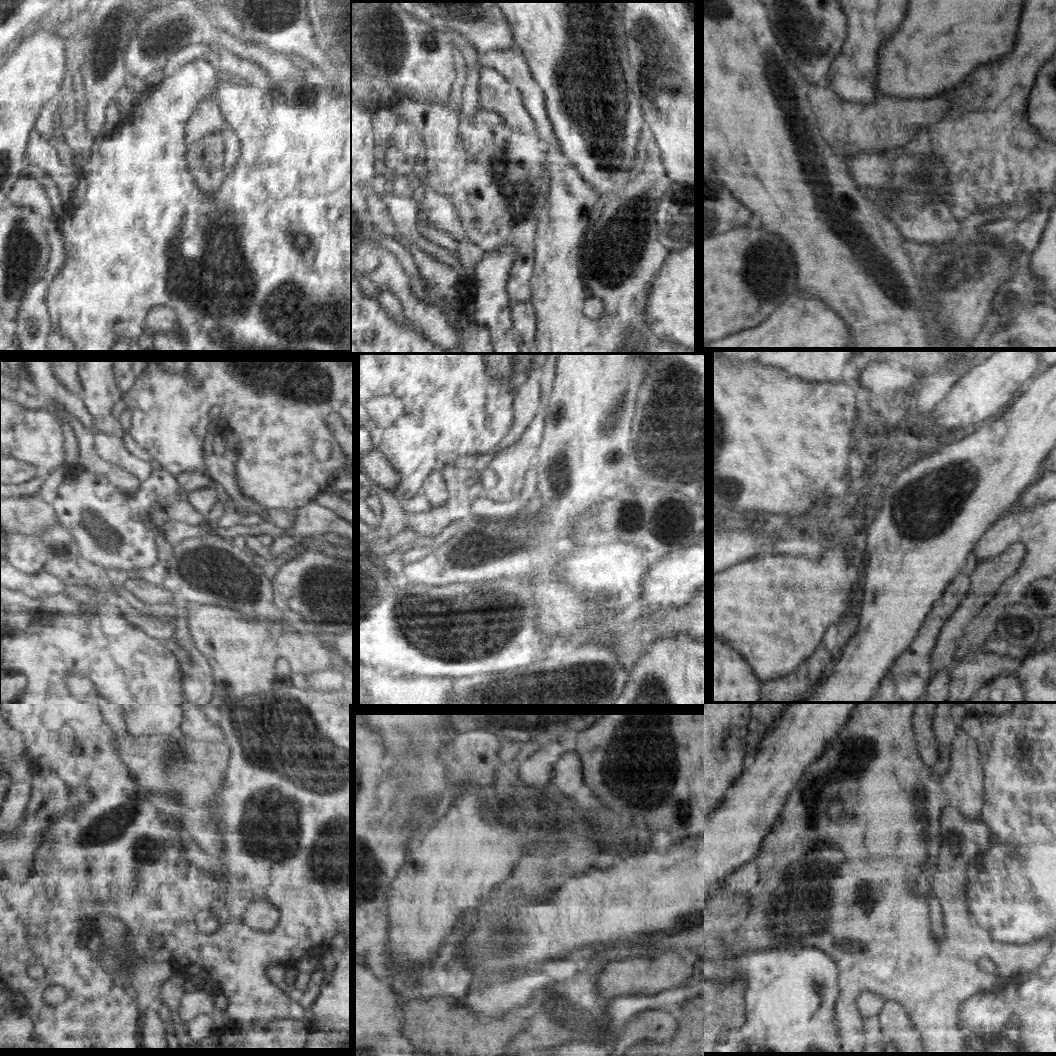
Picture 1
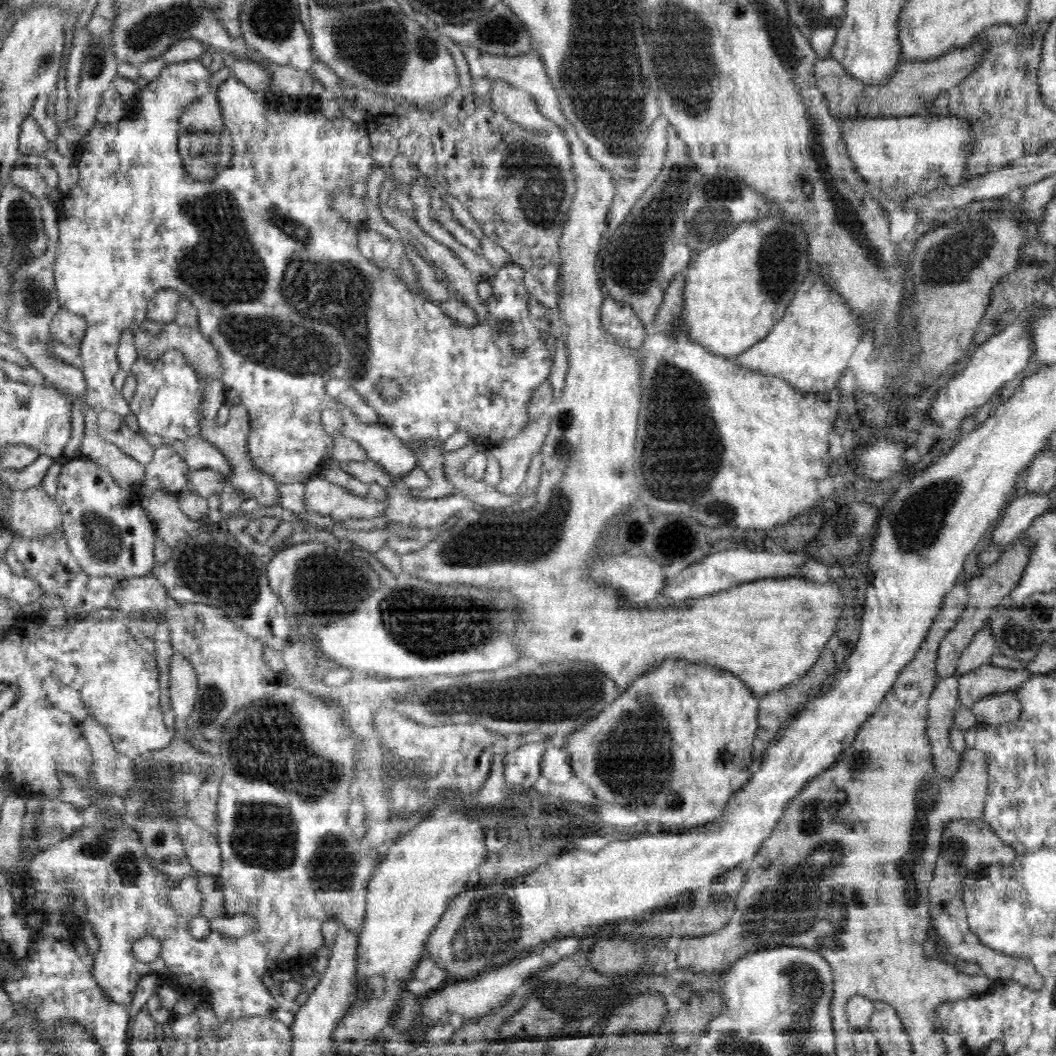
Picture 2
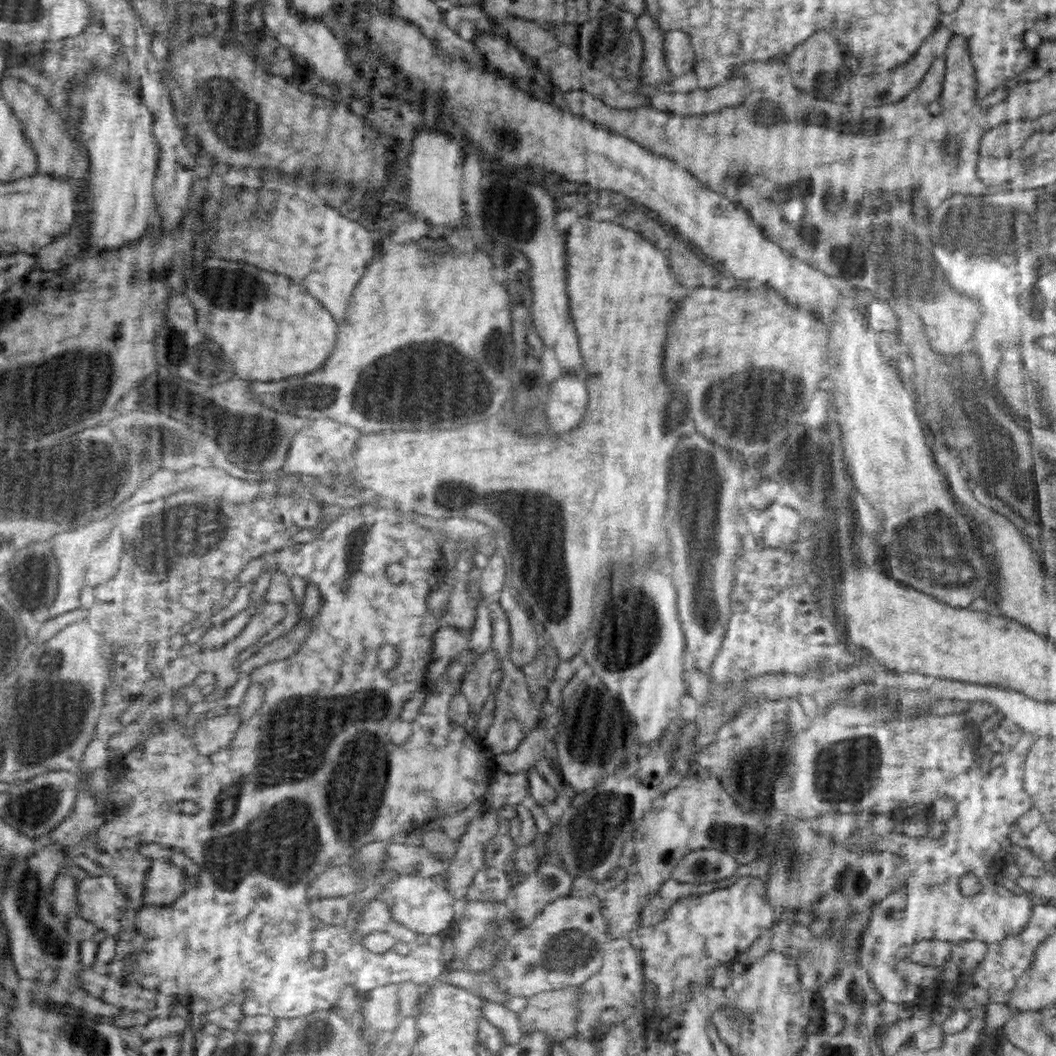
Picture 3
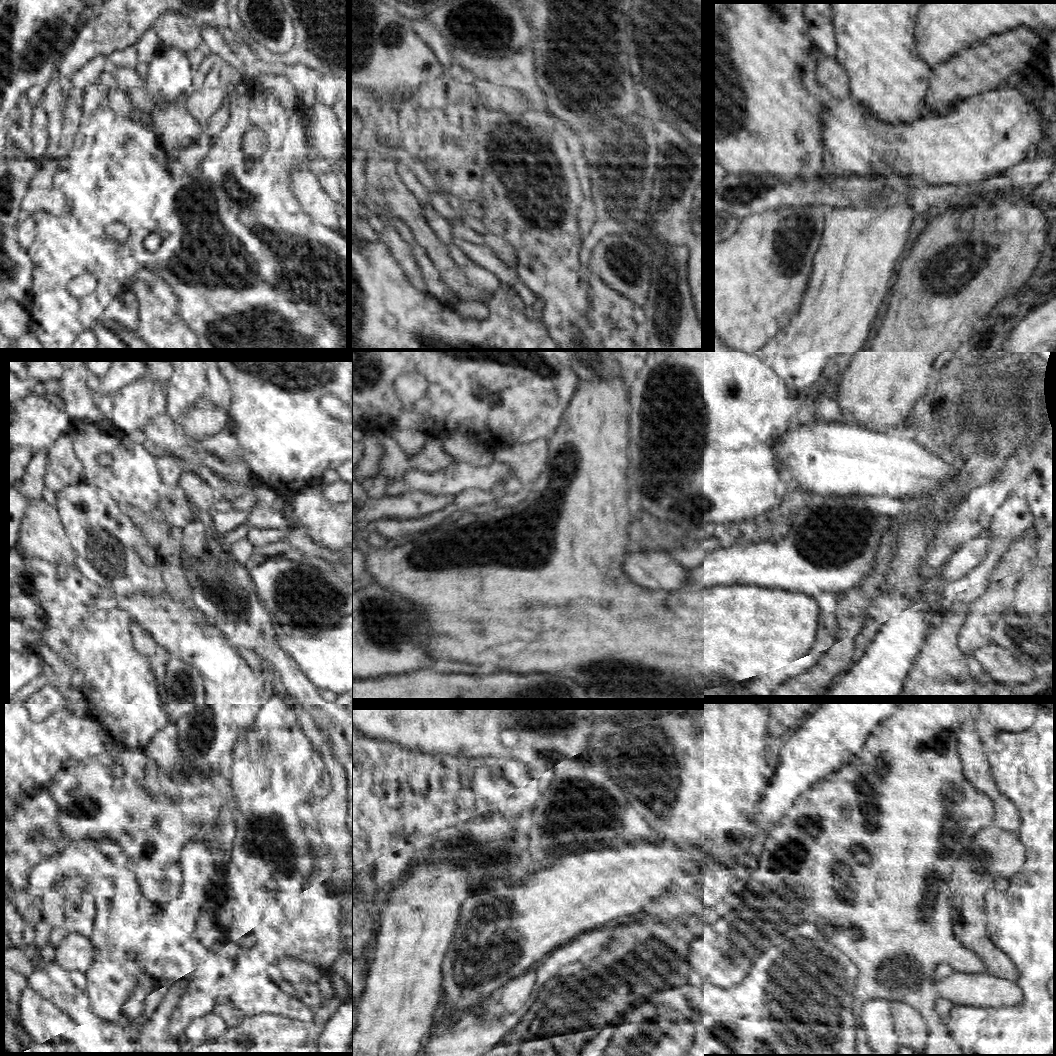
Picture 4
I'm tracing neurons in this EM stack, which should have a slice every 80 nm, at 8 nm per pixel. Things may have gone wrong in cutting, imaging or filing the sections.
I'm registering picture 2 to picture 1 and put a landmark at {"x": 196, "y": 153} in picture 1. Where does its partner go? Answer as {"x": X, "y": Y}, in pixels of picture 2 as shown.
{"x": 192, "y": 152}

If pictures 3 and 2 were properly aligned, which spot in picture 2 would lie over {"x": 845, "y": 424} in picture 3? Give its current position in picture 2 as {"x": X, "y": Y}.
{"x": 614, "y": 850}

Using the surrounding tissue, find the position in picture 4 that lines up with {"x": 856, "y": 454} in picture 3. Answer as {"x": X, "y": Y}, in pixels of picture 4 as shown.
{"x": 585, "y": 857}

